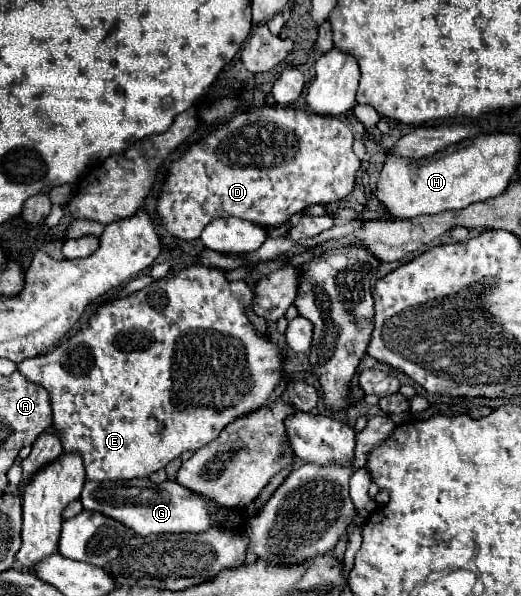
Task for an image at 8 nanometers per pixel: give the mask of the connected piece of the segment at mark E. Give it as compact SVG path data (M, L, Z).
M189 266L175 274L173 278L165 282L157 282L153 286L147 286L143 290L137 290L125 298L115 298L97 308L97 312L89 318L89 322L77 330L73 338L67 338L61 346L53 348L51 352L35 358L27 358L21 364L17 364L17 370L23 372L23 376L29 382L41 384L49 392L51 408L53 408L53 430L63 446L63 454L81 454L87 480L103 482L103 480L129 480L129 478L147 478L151 472L157 472L165 468L171 460L179 458L183 452L195 452L201 446L209 444L219 436L219 432L233 422L235 418L255 410L257 406L265 406L273 390L283 380L283 364L285 364L285 350L279 348L267 334L261 334L253 322L249 320L247 312L253 308L255 292L249 288L247 282L229 282L225 278L223 270L203 268L203 266Z

